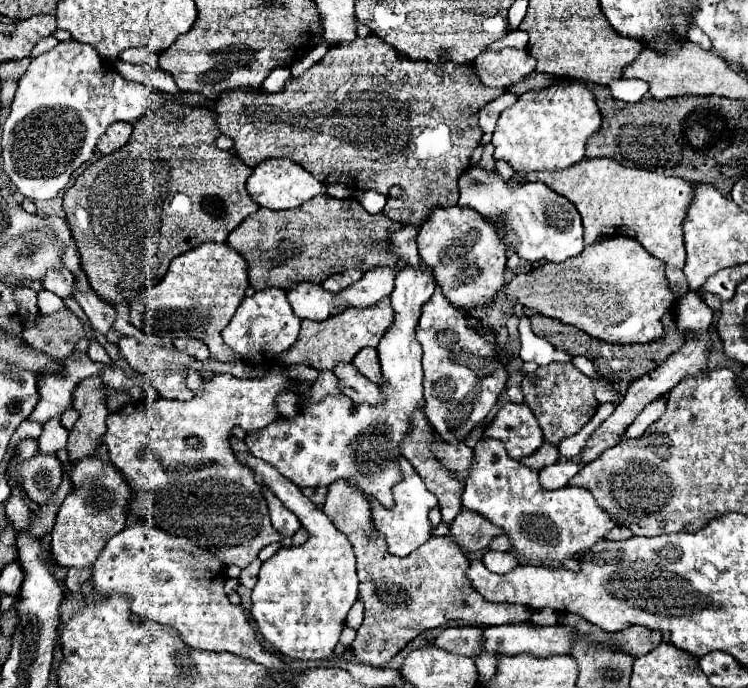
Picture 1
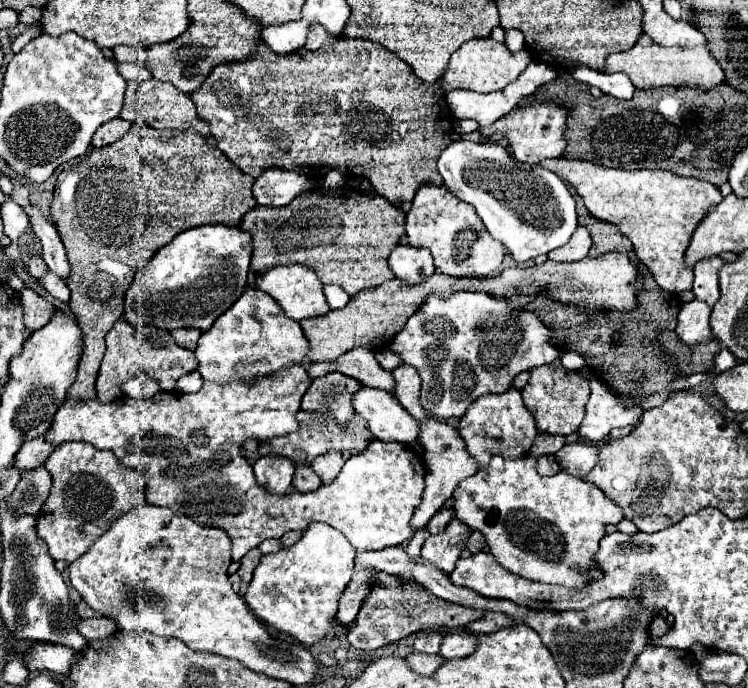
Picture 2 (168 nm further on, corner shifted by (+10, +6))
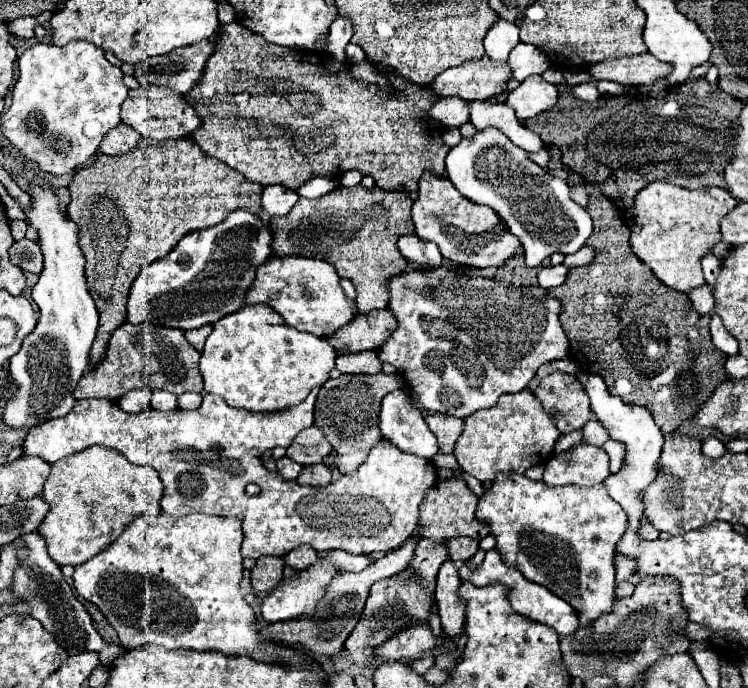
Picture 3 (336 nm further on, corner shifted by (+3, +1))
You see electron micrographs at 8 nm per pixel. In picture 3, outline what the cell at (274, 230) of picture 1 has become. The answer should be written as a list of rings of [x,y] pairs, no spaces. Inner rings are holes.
[[[339,186],[323,198],[301,198],[287,216],[271,218],[273,254],[275,256],[305,256],[327,260],[337,266],[341,278],[349,278],[357,290],[357,312],[369,314],[387,308],[387,278],[401,274],[407,260],[397,248],[397,238],[413,234],[411,220],[413,200],[405,192],[383,190],[379,186],[355,188]]]

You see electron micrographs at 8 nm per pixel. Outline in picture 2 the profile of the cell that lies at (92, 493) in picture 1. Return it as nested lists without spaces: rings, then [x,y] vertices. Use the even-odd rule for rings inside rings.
[[[60,443],[44,467],[52,473],[54,483],[38,515],[38,535],[56,561],[76,561],[118,517],[144,503],[142,473],[120,465],[112,451],[100,451],[90,443]]]

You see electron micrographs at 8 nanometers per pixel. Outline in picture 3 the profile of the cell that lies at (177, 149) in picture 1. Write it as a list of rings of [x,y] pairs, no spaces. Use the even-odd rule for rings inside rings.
[[[141,138],[139,144],[127,154],[119,154],[119,156],[99,154],[93,164],[81,168],[73,176],[69,184],[69,192],[71,192],[71,202],[67,206],[67,214],[79,226],[79,246],[87,260],[85,264],[87,286],[99,310],[97,338],[89,354],[91,368],[99,364],[99,358],[103,358],[111,332],[125,322],[127,316],[125,306],[127,306],[131,282],[137,278],[139,270],[145,264],[163,258],[167,252],[173,250],[173,246],[177,246],[177,242],[185,234],[215,226],[235,210],[247,210],[253,214],[261,214],[263,210],[261,186],[255,182],[247,182],[243,174],[229,170],[227,164],[203,154],[203,150],[199,150],[199,146],[191,142],[191,138],[177,138],[177,140],[163,140],[163,142]]]

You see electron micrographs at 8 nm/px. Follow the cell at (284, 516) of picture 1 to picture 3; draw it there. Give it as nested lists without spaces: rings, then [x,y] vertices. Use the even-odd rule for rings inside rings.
[[[283,456],[281,460],[277,460],[277,472],[279,472],[285,480],[295,480],[301,470],[303,470],[303,466],[299,466],[297,462],[293,462],[293,460],[287,458],[287,456]]]

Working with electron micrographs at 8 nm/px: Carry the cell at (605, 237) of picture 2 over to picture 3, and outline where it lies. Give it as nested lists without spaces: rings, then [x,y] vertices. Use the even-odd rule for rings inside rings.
[[[595,188],[589,194],[589,204],[585,210],[593,218],[595,234],[591,234],[587,244],[593,246],[595,258],[585,268],[573,268],[567,280],[551,290],[551,294],[555,294],[563,306],[559,318],[569,338],[569,358],[579,364],[581,372],[601,376],[611,396],[619,396],[625,404],[647,408],[665,436],[673,434],[685,420],[693,418],[699,412],[699,408],[711,398],[713,390],[721,382],[729,380],[727,372],[723,376],[723,360],[727,360],[727,356],[723,356],[723,352],[717,350],[711,342],[711,316],[697,314],[687,294],[661,284],[651,272],[651,268],[645,266],[631,252],[631,230],[617,214],[611,200],[607,200]]]

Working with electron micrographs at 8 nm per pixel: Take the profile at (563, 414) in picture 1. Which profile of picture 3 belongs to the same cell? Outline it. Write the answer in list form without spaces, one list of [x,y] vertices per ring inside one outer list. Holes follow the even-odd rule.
[[[553,372],[545,376],[535,388],[535,396],[553,416],[561,434],[583,428],[591,418],[587,392],[573,374]]]

